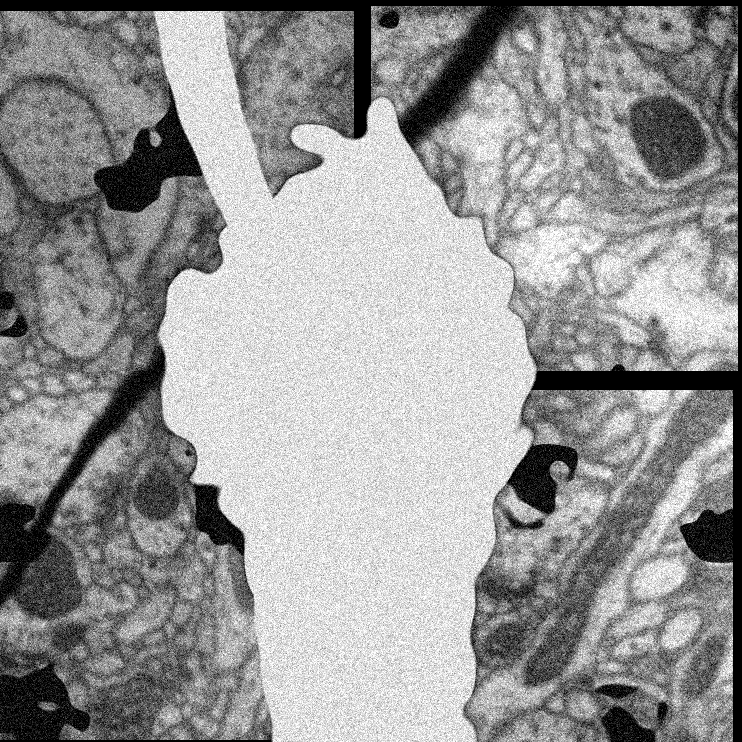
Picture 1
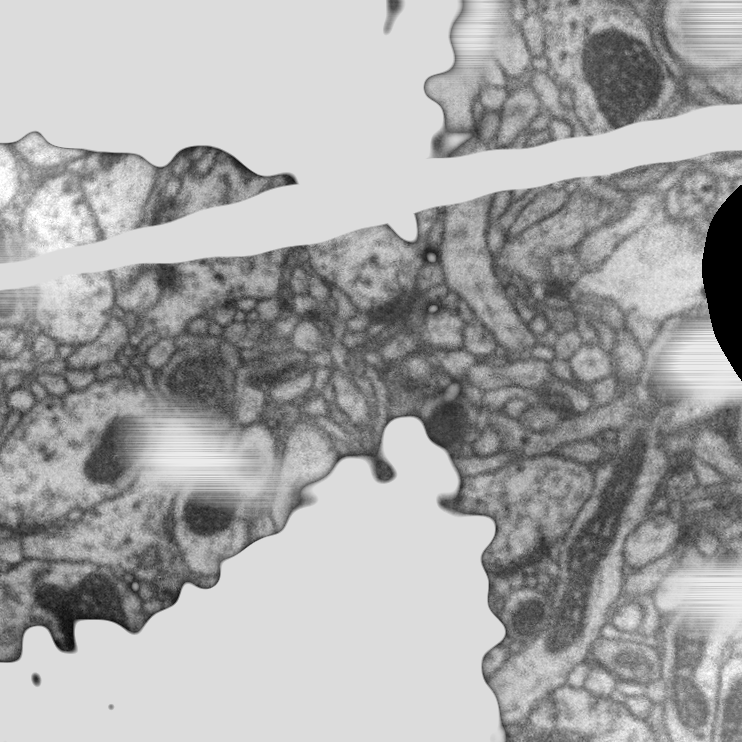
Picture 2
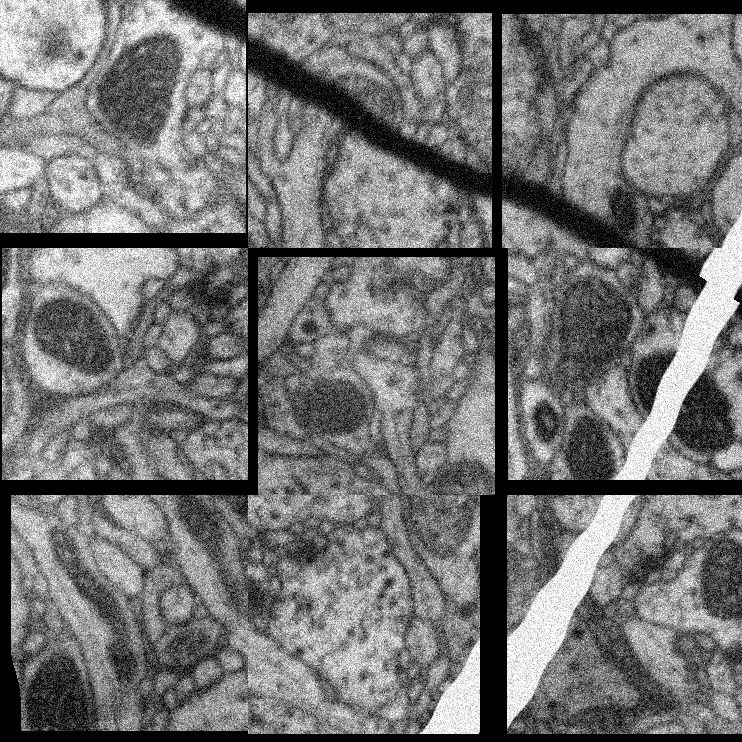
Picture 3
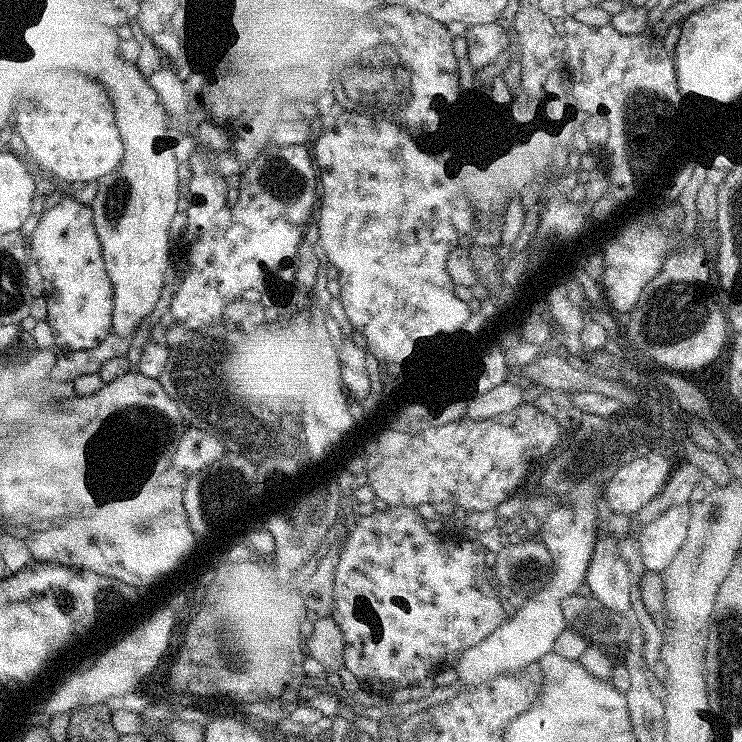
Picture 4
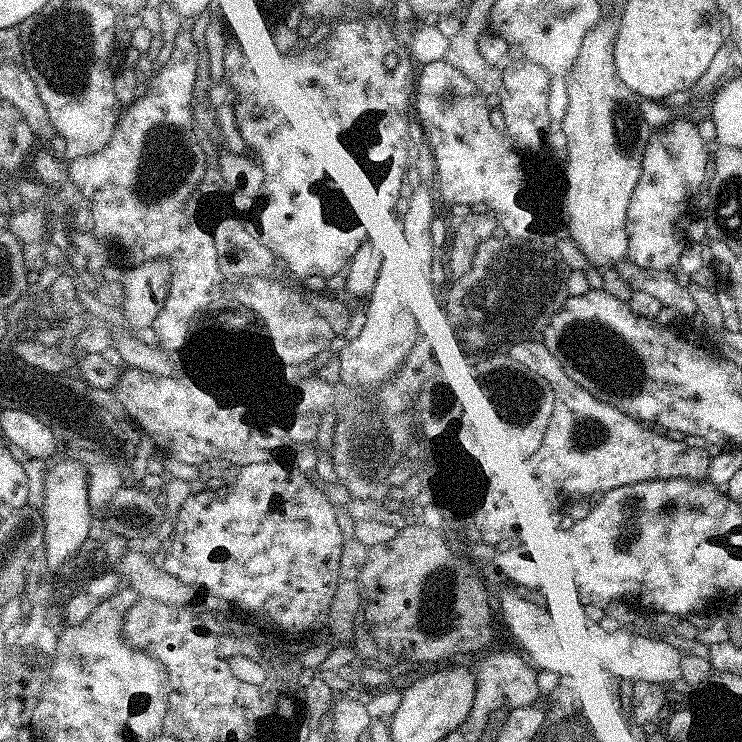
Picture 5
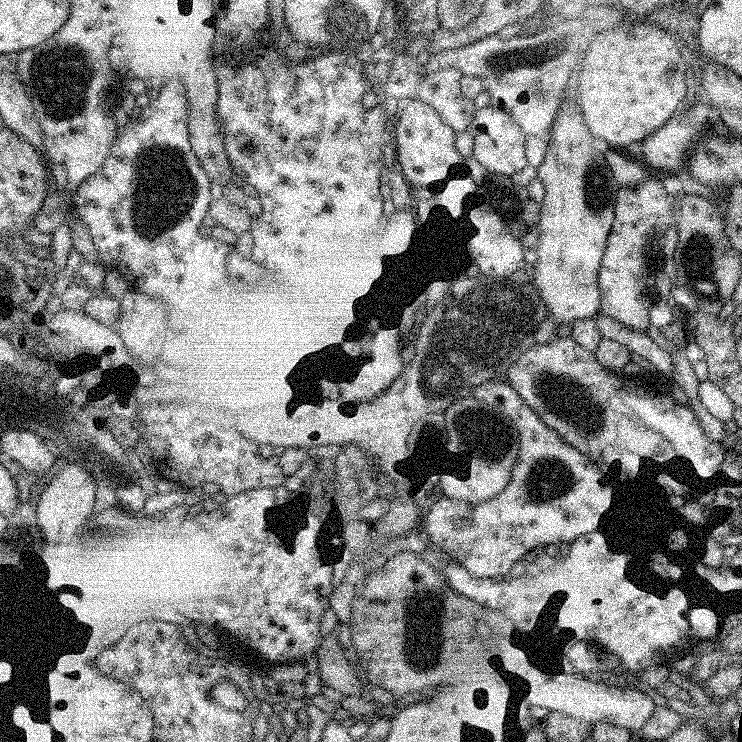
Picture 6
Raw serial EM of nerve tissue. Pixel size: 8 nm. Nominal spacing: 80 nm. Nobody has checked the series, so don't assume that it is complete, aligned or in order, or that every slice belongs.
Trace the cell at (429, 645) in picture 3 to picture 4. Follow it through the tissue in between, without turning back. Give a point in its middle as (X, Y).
(324, 646)

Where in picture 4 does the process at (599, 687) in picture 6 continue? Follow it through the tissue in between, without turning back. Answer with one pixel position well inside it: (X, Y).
(118, 671)

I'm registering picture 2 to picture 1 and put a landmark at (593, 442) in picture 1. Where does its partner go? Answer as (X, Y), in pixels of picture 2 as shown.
(574, 421)

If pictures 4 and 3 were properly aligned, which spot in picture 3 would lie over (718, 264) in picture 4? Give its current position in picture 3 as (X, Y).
(25, 283)

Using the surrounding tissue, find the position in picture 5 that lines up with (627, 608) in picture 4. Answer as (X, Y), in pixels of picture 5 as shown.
(50, 548)

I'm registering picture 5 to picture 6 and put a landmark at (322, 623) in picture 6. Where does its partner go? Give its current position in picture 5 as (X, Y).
(333, 592)

